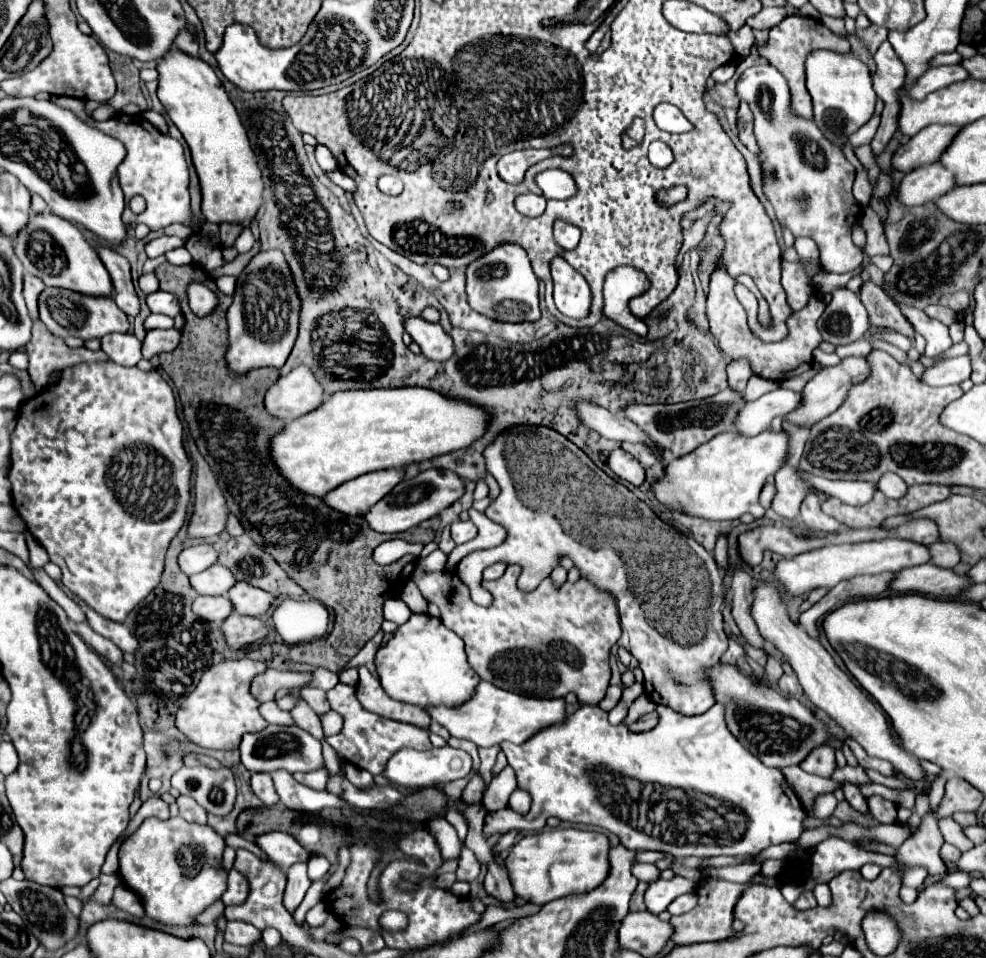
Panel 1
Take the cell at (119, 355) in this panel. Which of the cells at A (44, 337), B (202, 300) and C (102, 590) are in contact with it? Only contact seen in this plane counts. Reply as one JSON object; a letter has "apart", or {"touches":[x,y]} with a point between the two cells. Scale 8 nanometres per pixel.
{"A":{"touches":[106,354]},"B":"apart","C":{"touches":[122,364]}}

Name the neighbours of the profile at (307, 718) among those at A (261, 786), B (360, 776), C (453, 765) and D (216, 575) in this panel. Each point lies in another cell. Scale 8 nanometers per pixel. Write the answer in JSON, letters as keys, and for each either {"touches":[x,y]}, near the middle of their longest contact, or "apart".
{"A":"apart","B":"apart","C":"apart","D":"apart"}

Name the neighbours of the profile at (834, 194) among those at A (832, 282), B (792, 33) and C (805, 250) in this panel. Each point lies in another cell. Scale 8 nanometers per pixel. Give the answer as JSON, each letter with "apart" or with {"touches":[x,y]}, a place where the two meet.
{"A":{"touches":[841,273]},"B":{"touches":[789,89]},"C":{"touches":[814,241]}}

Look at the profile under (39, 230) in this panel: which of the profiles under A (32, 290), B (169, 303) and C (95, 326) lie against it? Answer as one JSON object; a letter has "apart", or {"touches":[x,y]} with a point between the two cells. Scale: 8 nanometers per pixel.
{"A":{"touches":[37,277]},"B":"apart","C":{"touches":[78,292]}}

